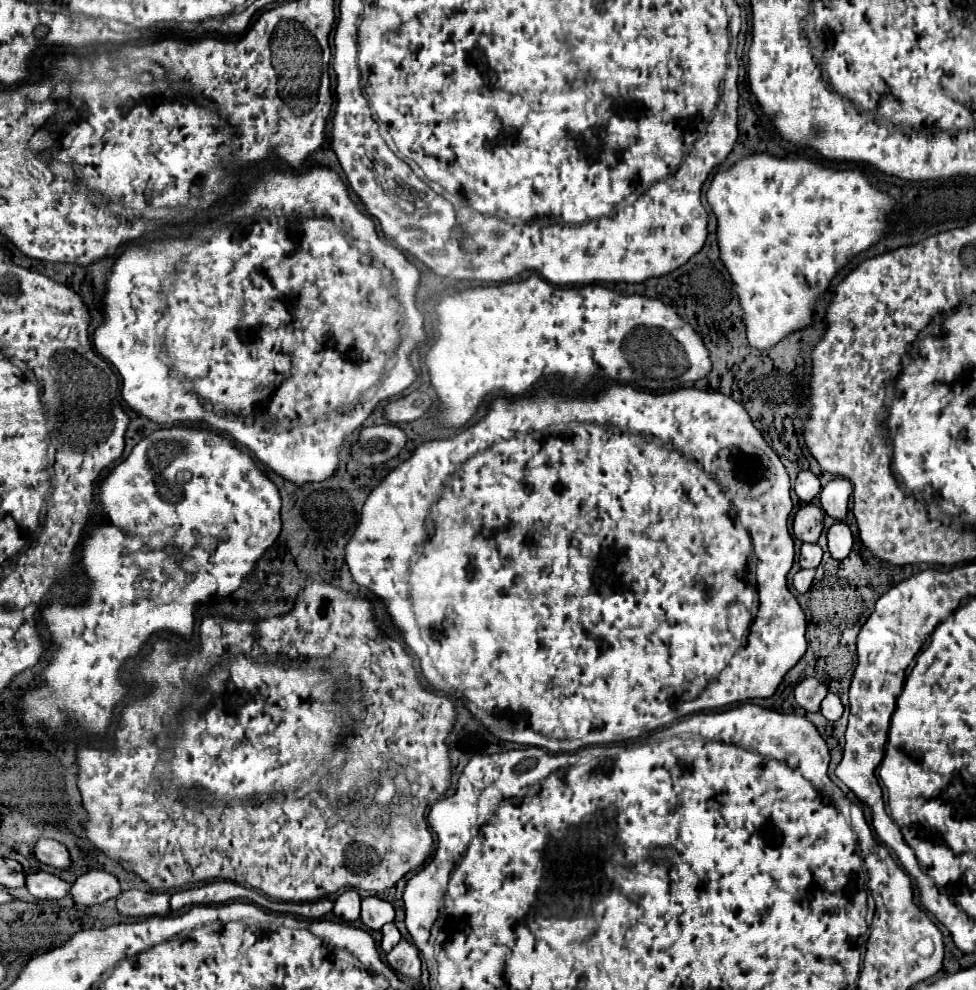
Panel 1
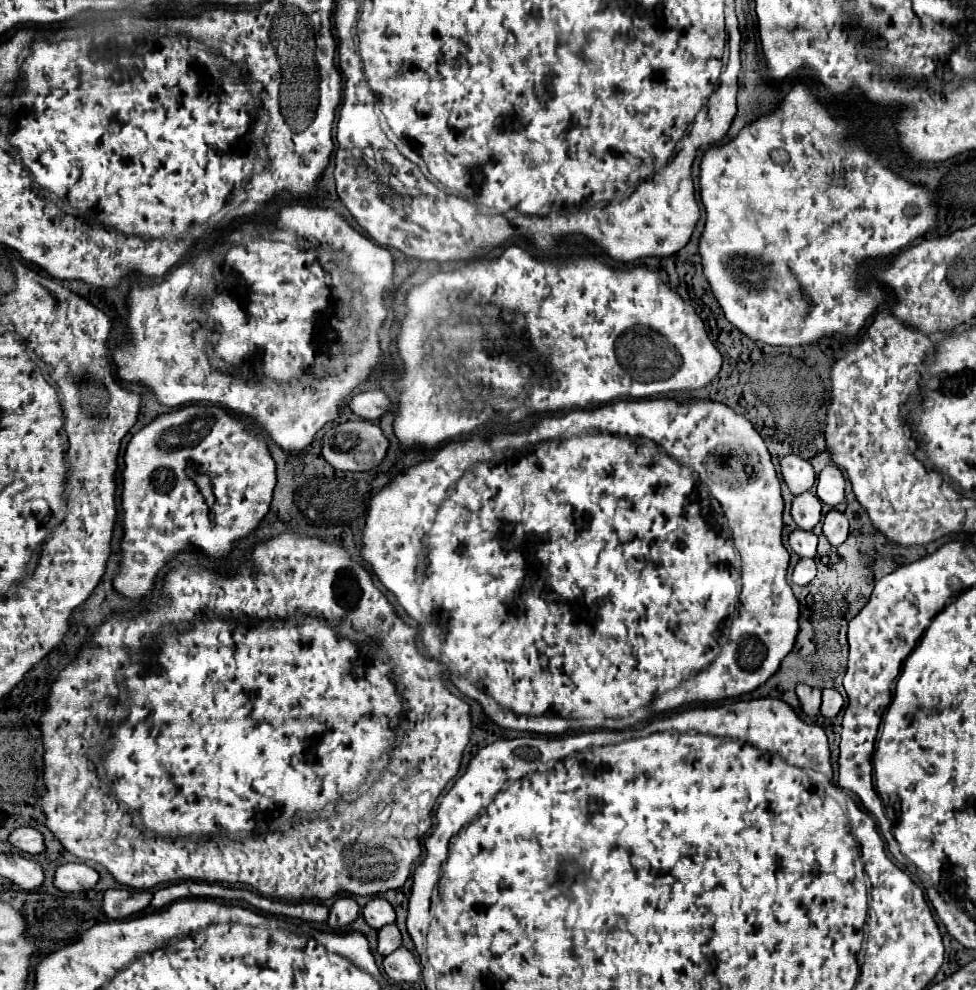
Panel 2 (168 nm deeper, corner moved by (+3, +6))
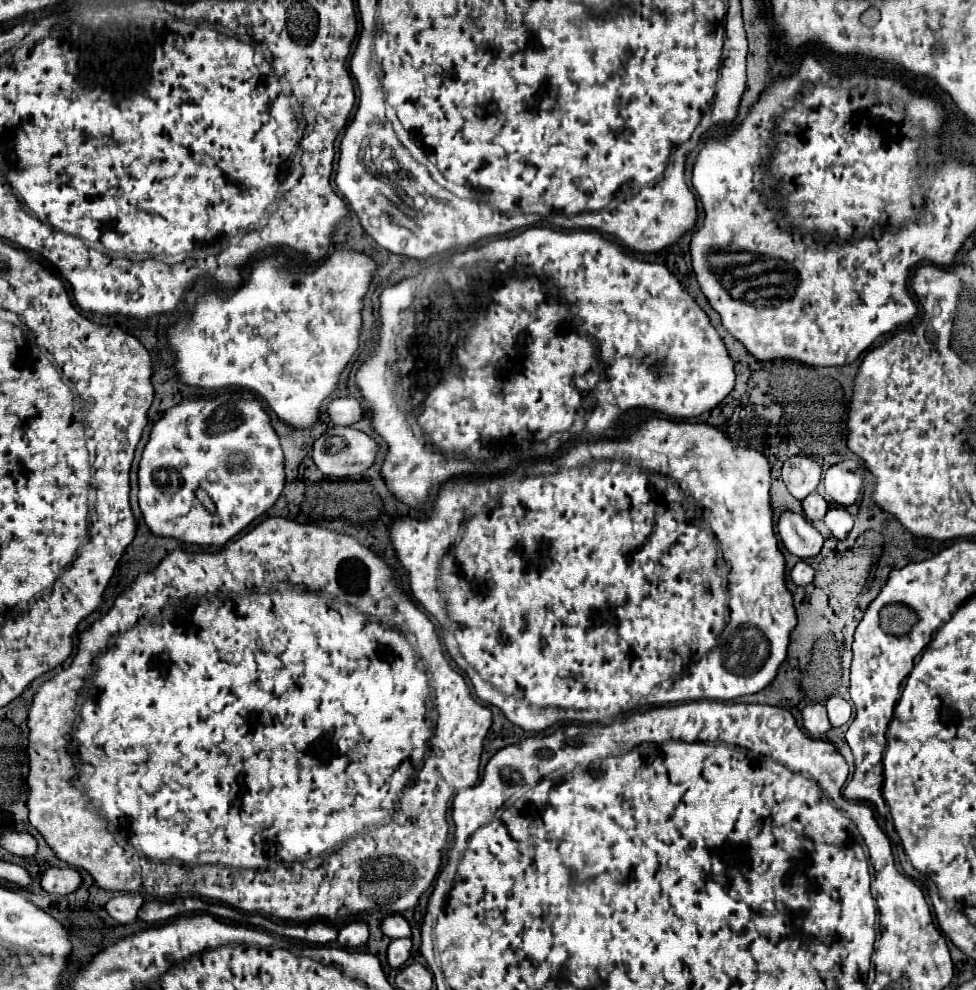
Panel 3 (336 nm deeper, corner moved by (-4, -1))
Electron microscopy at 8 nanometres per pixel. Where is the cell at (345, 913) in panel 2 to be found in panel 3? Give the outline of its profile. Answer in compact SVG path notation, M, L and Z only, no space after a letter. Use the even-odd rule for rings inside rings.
M362 920L350 922L350 924L346 924L344 928L340 928L338 942L340 942L344 948L348 948L348 950L366 944L366 940L368 940L368 924L362 922Z

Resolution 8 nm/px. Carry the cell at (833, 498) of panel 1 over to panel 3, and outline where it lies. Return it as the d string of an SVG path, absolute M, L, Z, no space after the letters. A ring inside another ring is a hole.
M846 462L834 464L824 476L824 486L826 486L826 494L838 506L848 508L856 502L858 492L862 488L862 470L854 470Z

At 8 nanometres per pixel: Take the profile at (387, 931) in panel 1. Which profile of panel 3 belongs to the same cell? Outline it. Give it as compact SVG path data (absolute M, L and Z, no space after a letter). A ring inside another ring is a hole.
M396 938L390 942L388 946L388 964L392 968L402 968L410 956L410 948L412 948L412 942L410 938Z

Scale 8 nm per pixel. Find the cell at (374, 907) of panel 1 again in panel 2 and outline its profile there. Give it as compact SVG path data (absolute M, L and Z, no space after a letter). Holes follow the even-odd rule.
M371 899L363 907L363 917L373 929L381 929L383 925L395 923L395 911L385 899Z

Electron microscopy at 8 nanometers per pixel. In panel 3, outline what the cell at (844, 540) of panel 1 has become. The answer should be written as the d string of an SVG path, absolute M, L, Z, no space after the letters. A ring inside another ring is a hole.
M834 508L834 510L828 510L828 514L824 516L824 524L830 528L830 532L834 534L834 538L844 540L848 536L848 532L852 530L854 516L850 516L842 508Z

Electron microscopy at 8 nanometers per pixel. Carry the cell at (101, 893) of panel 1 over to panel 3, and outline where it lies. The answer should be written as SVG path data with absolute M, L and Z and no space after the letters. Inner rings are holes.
M48 868L42 874L42 888L52 894L72 894L82 886L82 876L74 868Z

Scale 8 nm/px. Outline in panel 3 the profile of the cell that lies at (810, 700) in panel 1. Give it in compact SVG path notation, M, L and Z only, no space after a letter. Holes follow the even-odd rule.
M808 704L804 710L802 710L802 718L804 718L804 728L814 736L814 738L820 738L822 734L826 734L832 726L828 722L828 716L826 716L826 706L824 704Z

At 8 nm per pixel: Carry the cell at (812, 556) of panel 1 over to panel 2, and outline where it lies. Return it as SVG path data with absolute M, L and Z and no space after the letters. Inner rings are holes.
M797 527L789 533L789 545L799 557L815 557L817 535L813 531L805 531Z

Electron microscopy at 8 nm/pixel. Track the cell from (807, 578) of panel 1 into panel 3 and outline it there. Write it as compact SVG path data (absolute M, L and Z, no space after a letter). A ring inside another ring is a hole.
M798 562L792 572L790 572L794 584L812 584L814 580L814 570L806 562Z

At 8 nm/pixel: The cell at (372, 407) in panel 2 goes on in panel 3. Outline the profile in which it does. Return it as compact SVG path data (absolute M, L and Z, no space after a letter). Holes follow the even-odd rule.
M334 398L328 404L328 412L332 422L338 426L352 426L364 416L364 408L356 398Z

